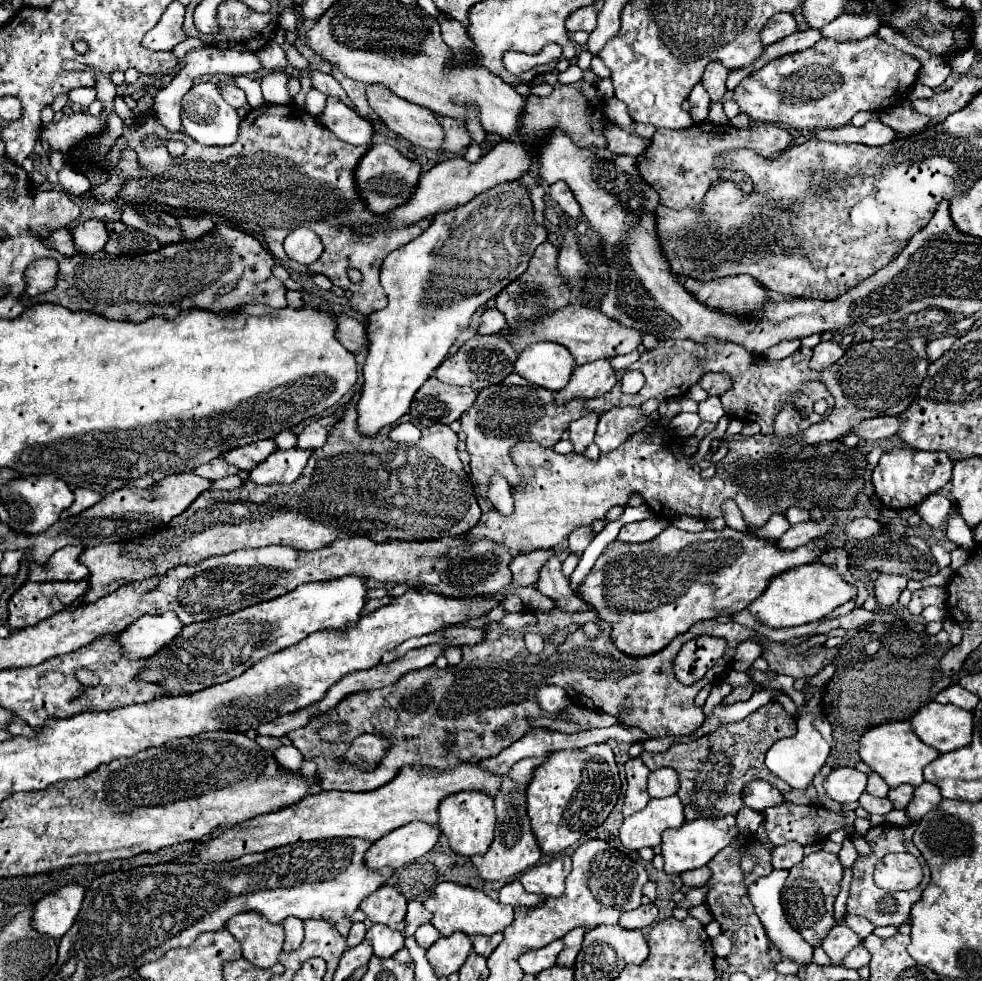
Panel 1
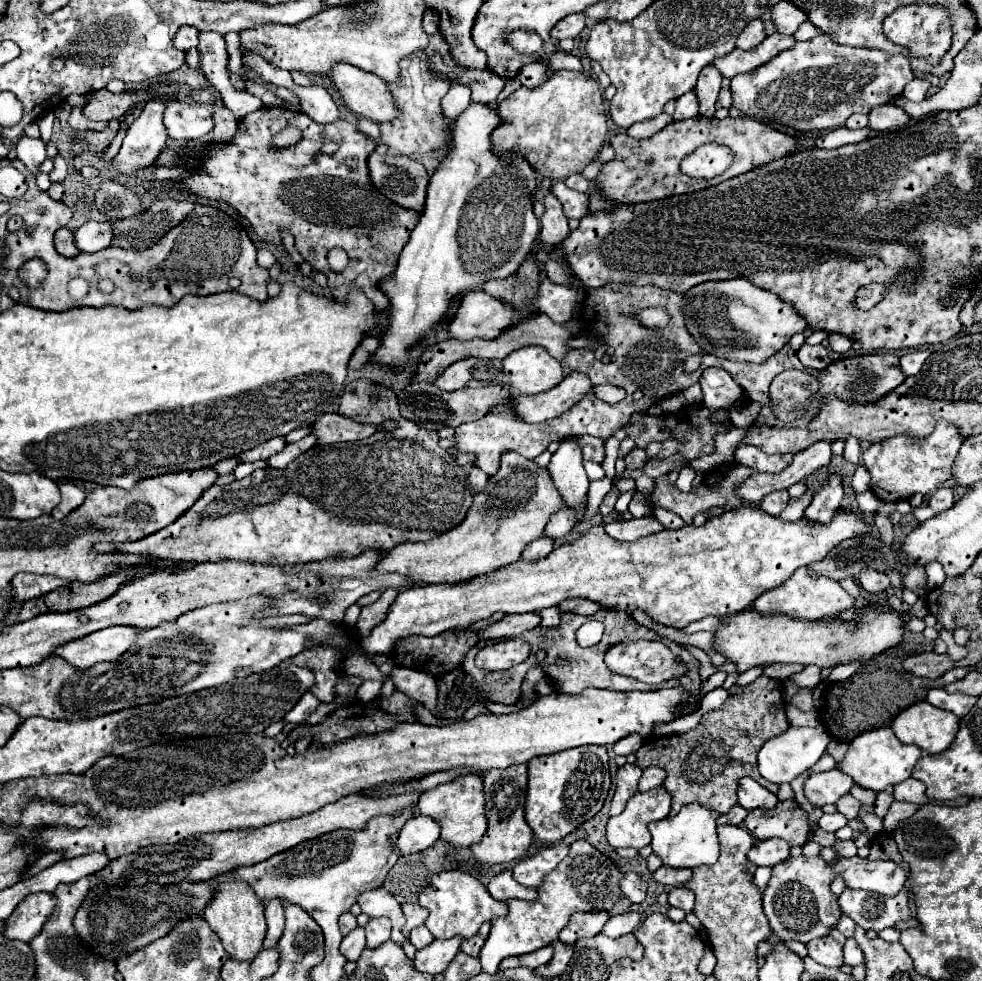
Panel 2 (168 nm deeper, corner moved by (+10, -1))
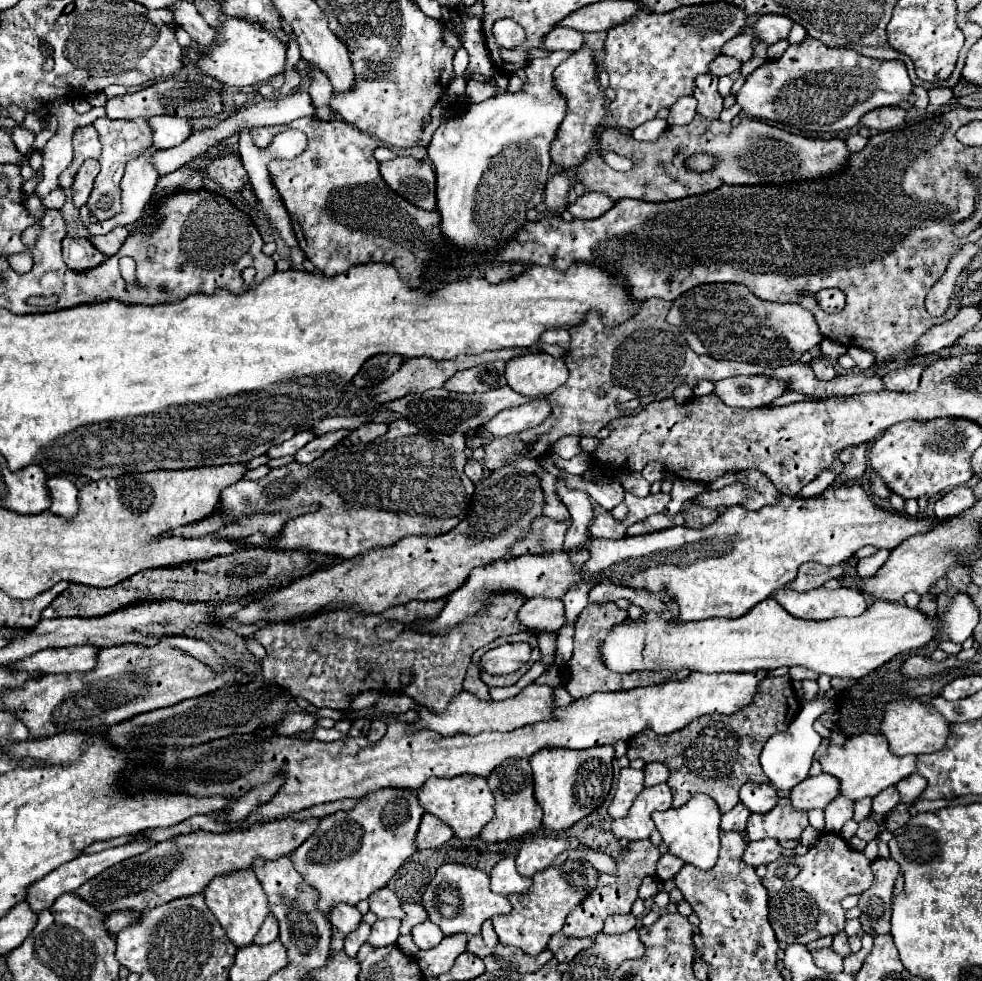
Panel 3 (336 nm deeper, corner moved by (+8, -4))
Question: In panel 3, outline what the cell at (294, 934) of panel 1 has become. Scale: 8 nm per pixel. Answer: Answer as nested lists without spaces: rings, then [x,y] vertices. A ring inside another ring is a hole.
[[[268,914],[266,920],[264,920],[264,924],[260,926],[258,936],[254,938],[254,944],[264,946],[264,944],[270,944],[274,940],[278,940],[278,920],[274,918],[274,914]]]

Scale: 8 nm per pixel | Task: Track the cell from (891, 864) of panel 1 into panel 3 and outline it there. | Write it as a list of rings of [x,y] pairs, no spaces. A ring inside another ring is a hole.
[[[826,832],[808,854],[794,856],[790,862],[800,868],[796,878],[784,880],[776,876],[776,870],[786,866],[786,858],[780,858],[768,864],[768,872],[762,880],[770,896],[770,924],[776,932],[776,938],[786,944],[808,944],[822,936],[834,936],[836,932],[844,930],[846,910],[840,906],[842,898],[850,894],[862,894],[874,884],[868,858],[862,852],[852,850],[838,834]]]

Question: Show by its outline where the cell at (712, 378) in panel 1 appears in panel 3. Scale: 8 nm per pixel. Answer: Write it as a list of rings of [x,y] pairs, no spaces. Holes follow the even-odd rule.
[[[734,376],[714,382],[714,394],[726,406],[760,408],[786,392],[786,384],[766,376]]]

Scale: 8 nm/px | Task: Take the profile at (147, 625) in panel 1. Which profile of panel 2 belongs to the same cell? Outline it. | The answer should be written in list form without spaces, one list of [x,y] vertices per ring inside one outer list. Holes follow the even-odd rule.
[[[108,627],[102,631],[90,633],[88,637],[80,637],[80,641],[70,641],[68,645],[60,645],[60,649],[56,649],[56,653],[52,653],[52,655],[62,657],[64,661],[68,661],[70,665],[74,665],[78,669],[88,669],[102,661],[116,661],[120,657],[120,653],[124,653],[136,641],[136,635],[138,635],[136,627]]]

